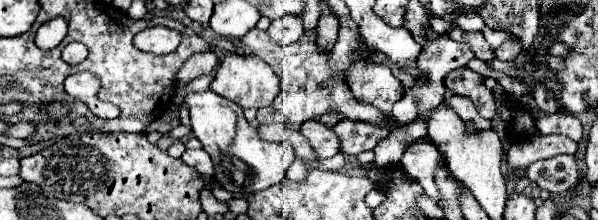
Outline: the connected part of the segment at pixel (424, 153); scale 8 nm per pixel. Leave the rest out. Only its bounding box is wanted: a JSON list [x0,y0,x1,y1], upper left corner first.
[400,136,444,204]

